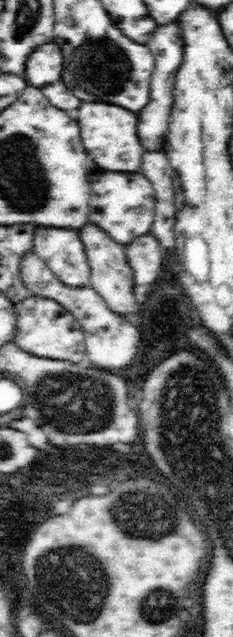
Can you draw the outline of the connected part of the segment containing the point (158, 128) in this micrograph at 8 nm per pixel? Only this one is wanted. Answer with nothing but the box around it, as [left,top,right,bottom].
[137,22,184,152]

